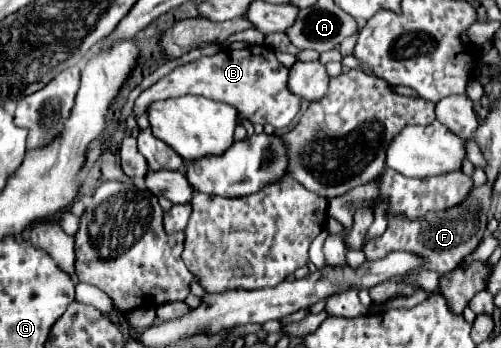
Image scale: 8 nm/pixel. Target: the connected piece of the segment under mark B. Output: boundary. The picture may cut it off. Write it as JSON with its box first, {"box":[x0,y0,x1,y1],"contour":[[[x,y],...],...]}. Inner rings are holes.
{"box":[135,46,301,128],"contour":[[[269,46],[223,50],[211,58],[203,56],[187,66],[181,66],[165,78],[161,78],[151,88],[143,90],[141,96],[135,100],[135,112],[137,116],[141,116],[151,102],[157,102],[157,98],[161,100],[177,98],[183,94],[195,94],[235,106],[237,112],[249,118],[253,124],[273,124],[275,128],[285,128],[295,118],[301,104],[301,98],[291,94],[291,90],[287,88],[287,74],[289,70],[283,64],[279,64],[275,52]]]}

